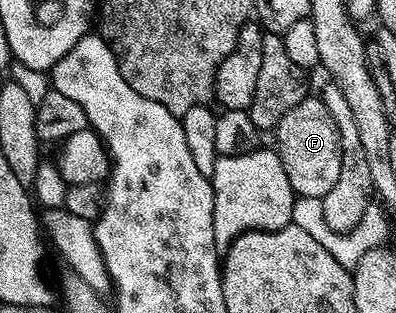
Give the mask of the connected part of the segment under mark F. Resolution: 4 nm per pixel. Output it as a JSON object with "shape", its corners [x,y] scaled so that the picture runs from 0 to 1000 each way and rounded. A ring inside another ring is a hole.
{"shape":[[[778,310],[740,335],[740,348],[730,348],[720,374],[710,374],[689,441],[705,454],[699,492],[747,626],[813,636],[831,617],[831,604],[841,604],[861,553],[861,463],[851,399],[831,348],[821,348],[813,313]]]}

